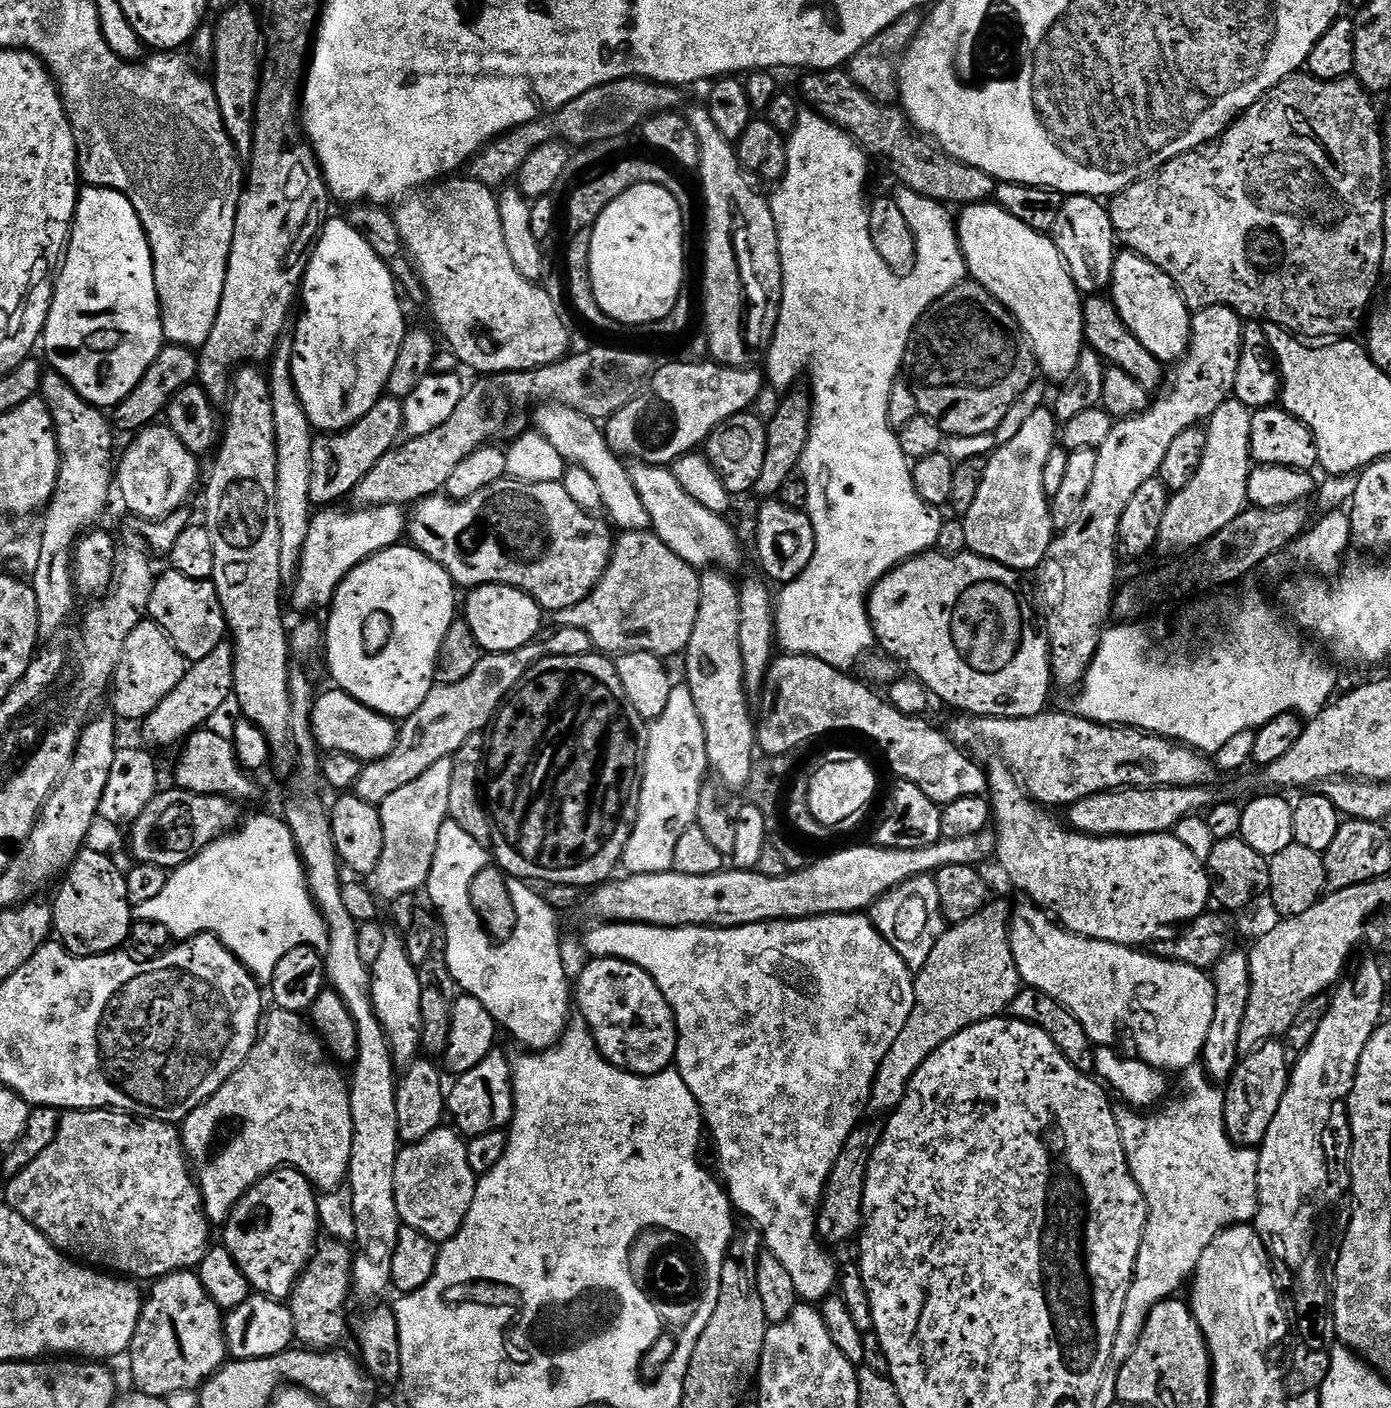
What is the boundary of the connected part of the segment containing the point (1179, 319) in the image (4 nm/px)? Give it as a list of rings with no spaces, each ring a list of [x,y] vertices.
[[[1121,251],[1112,267],[1110,295],[1122,314],[1122,322],[1154,354],[1154,358],[1165,362],[1179,362],[1188,350],[1188,340],[1192,336],[1192,317],[1184,303],[1176,283],[1158,266],[1154,266],[1137,252]]]

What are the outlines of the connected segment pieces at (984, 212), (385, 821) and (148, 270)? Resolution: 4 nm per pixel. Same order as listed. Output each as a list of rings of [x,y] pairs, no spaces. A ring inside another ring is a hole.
[[[970,204],[958,216],[956,232],[960,236],[960,252],[968,264],[968,276],[975,283],[981,284],[988,293],[1008,309],[1008,313],[1018,322],[1024,332],[1027,344],[1036,355],[1036,366],[1055,382],[1063,382],[1074,374],[1080,361],[1080,351],[1086,346],[1084,323],[1082,322],[1082,293],[1076,288],[1068,267],[1060,256],[1056,241],[1051,235],[1030,230],[1026,222],[1018,222],[1014,214],[1006,214],[999,204]]]
[[[451,759],[434,762],[422,778],[394,790],[386,802],[378,807],[382,818],[382,858],[370,877],[373,894],[381,901],[389,902],[402,894],[416,894],[427,885],[430,866],[434,862],[434,850],[438,850],[438,830],[442,830],[445,820],[449,819],[450,782],[452,781]]]
[[[81,187],[68,246],[54,276],[52,305],[42,337],[43,359],[86,403],[111,410],[142,382],[142,374],[150,370],[165,343],[150,242],[130,198],[113,188]]]

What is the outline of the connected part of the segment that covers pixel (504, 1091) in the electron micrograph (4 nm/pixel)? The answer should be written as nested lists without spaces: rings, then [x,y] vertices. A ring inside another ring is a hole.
[[[500,1050],[492,1051],[482,1058],[474,1070],[455,1077],[456,1085],[446,1092],[446,1112],[451,1123],[465,1137],[481,1136],[507,1129],[512,1122],[512,1065],[509,1057],[504,1057]]]

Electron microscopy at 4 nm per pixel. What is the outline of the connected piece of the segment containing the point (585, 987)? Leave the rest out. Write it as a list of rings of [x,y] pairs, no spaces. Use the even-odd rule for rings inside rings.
[[[592,958],[587,962],[580,977],[574,980],[574,1004],[580,1007],[579,1015],[587,1022],[605,1060],[626,1072],[635,1072],[637,1076],[653,1076],[655,1072],[665,1071],[676,1059],[676,1019],[654,978],[625,960]]]

